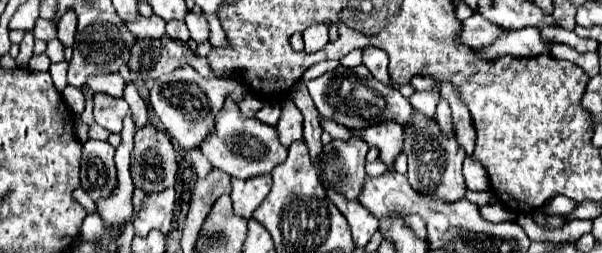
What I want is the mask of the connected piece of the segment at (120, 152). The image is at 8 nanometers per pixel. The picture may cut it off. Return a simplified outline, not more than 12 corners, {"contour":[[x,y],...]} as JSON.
{"contour":[[124,116],[122,144],[116,148],[118,186],[96,202],[108,228],[132,218],[134,184],[130,178],[134,126]]}

